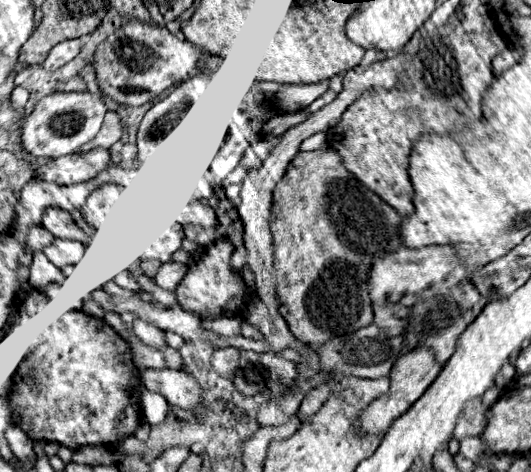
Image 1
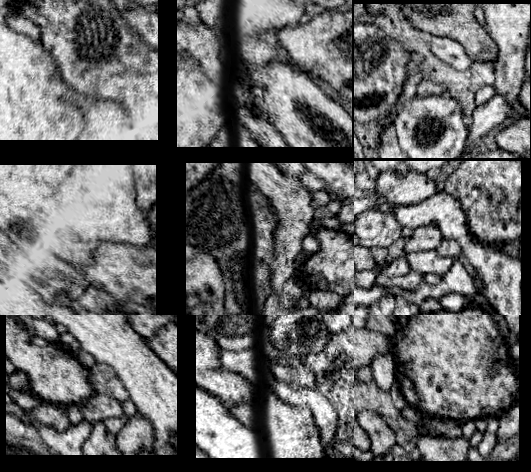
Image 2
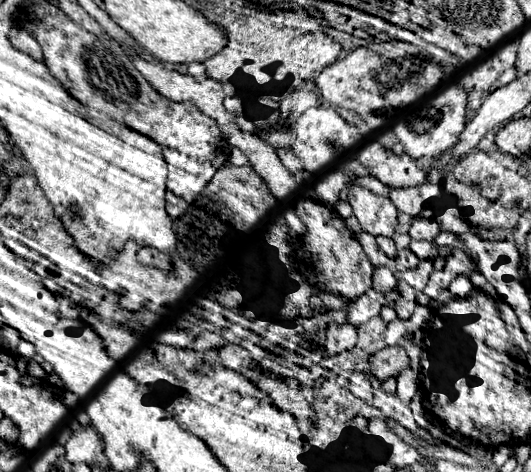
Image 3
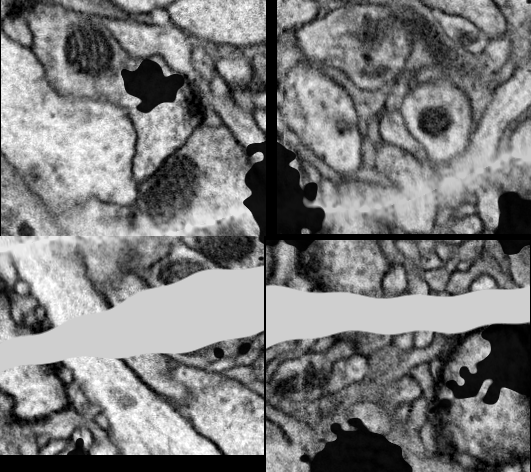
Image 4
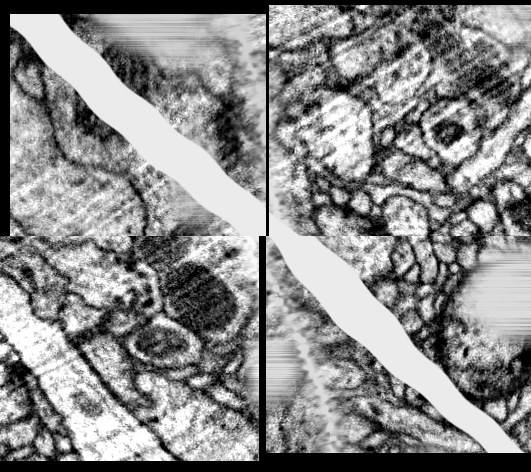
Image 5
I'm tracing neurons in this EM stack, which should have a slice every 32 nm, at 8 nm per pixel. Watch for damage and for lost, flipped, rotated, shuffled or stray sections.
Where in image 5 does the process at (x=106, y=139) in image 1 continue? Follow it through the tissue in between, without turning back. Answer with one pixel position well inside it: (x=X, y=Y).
(x=409, y=138)

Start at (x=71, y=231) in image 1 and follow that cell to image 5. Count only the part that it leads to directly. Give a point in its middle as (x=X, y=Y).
(x=467, y=231)

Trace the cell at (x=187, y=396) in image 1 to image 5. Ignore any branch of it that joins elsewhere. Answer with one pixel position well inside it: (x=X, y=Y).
(x=411, y=323)

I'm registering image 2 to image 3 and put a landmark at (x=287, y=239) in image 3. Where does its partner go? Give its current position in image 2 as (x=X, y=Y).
(x=293, y=257)

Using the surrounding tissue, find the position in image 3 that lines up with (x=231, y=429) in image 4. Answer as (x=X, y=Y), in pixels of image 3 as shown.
(x=219, y=423)

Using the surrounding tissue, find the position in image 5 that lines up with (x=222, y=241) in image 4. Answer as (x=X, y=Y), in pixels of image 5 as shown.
(x=202, y=307)

